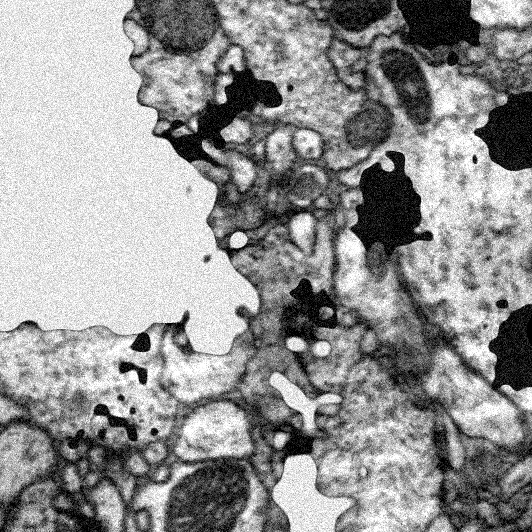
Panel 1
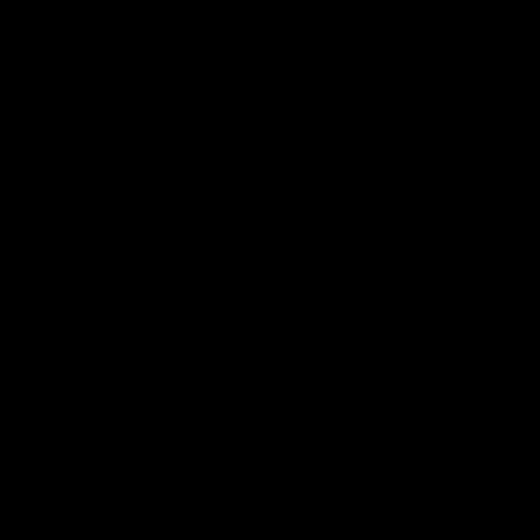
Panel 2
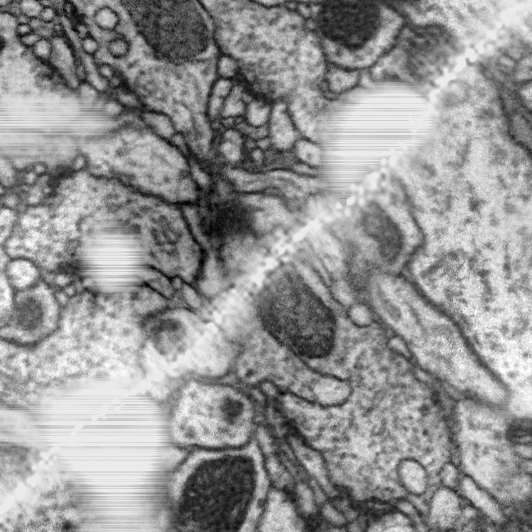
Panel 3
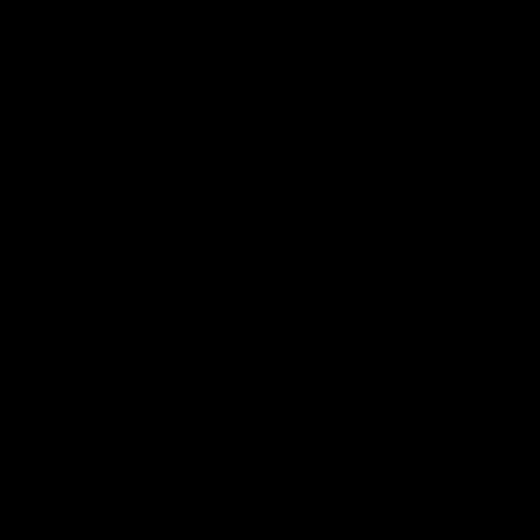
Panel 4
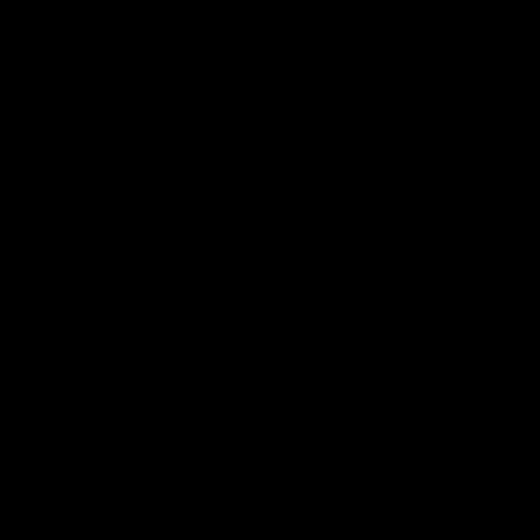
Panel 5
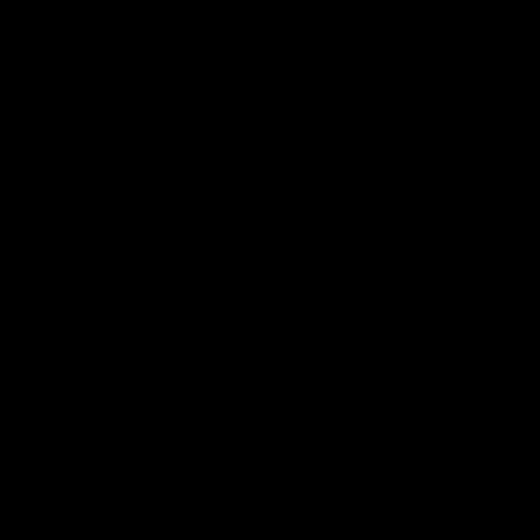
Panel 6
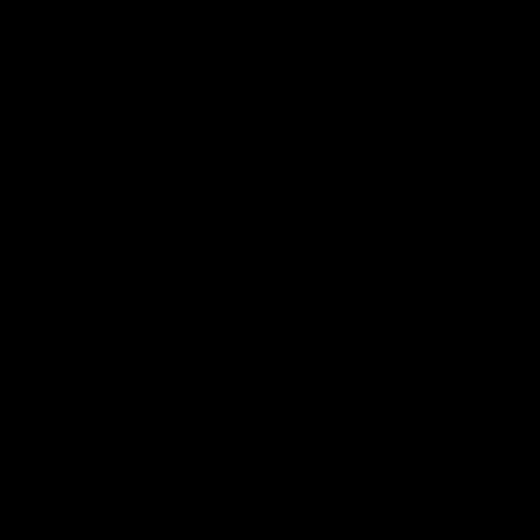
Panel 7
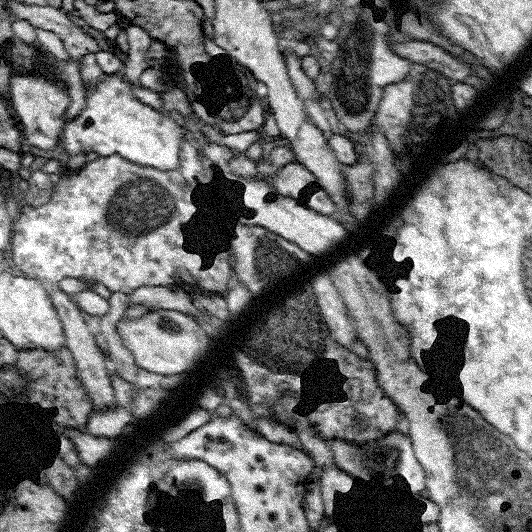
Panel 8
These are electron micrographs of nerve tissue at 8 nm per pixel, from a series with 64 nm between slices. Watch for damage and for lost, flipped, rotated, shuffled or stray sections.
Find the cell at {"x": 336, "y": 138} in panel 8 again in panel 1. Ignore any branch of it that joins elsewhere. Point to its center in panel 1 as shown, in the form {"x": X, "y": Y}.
{"x": 310, "y": 145}

